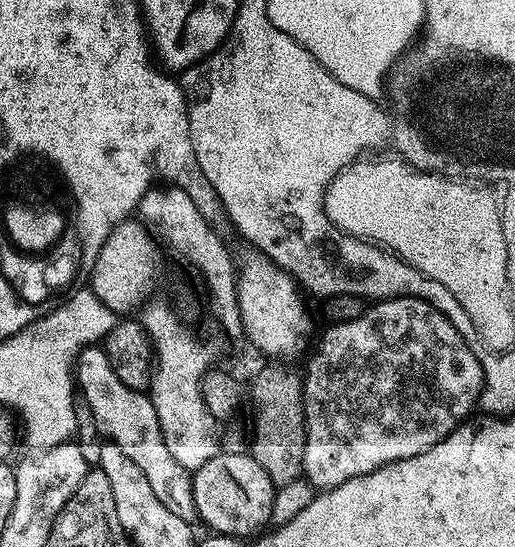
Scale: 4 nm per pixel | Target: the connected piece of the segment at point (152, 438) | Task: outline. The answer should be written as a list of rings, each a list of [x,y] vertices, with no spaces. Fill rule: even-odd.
[[[85,347],[76,354],[74,358],[74,381],[79,392],[80,389],[84,392],[84,401],[88,404],[89,411],[92,412],[92,421],[96,424],[97,431],[104,436],[104,439],[118,446],[122,455],[126,455],[134,463],[138,463],[138,467],[142,467],[142,475],[146,475],[154,495],[158,495],[158,499],[165,505],[166,511],[174,511],[174,515],[178,515],[190,523],[195,522],[197,515],[192,499],[192,478],[189,470],[184,469],[182,463],[178,463],[178,459],[174,459],[174,455],[170,455],[170,451],[164,442],[162,427],[158,423],[158,411],[154,411],[151,396],[147,392],[126,387],[126,383],[122,383],[122,379],[118,379],[118,375],[114,375],[104,350],[100,347]]]

